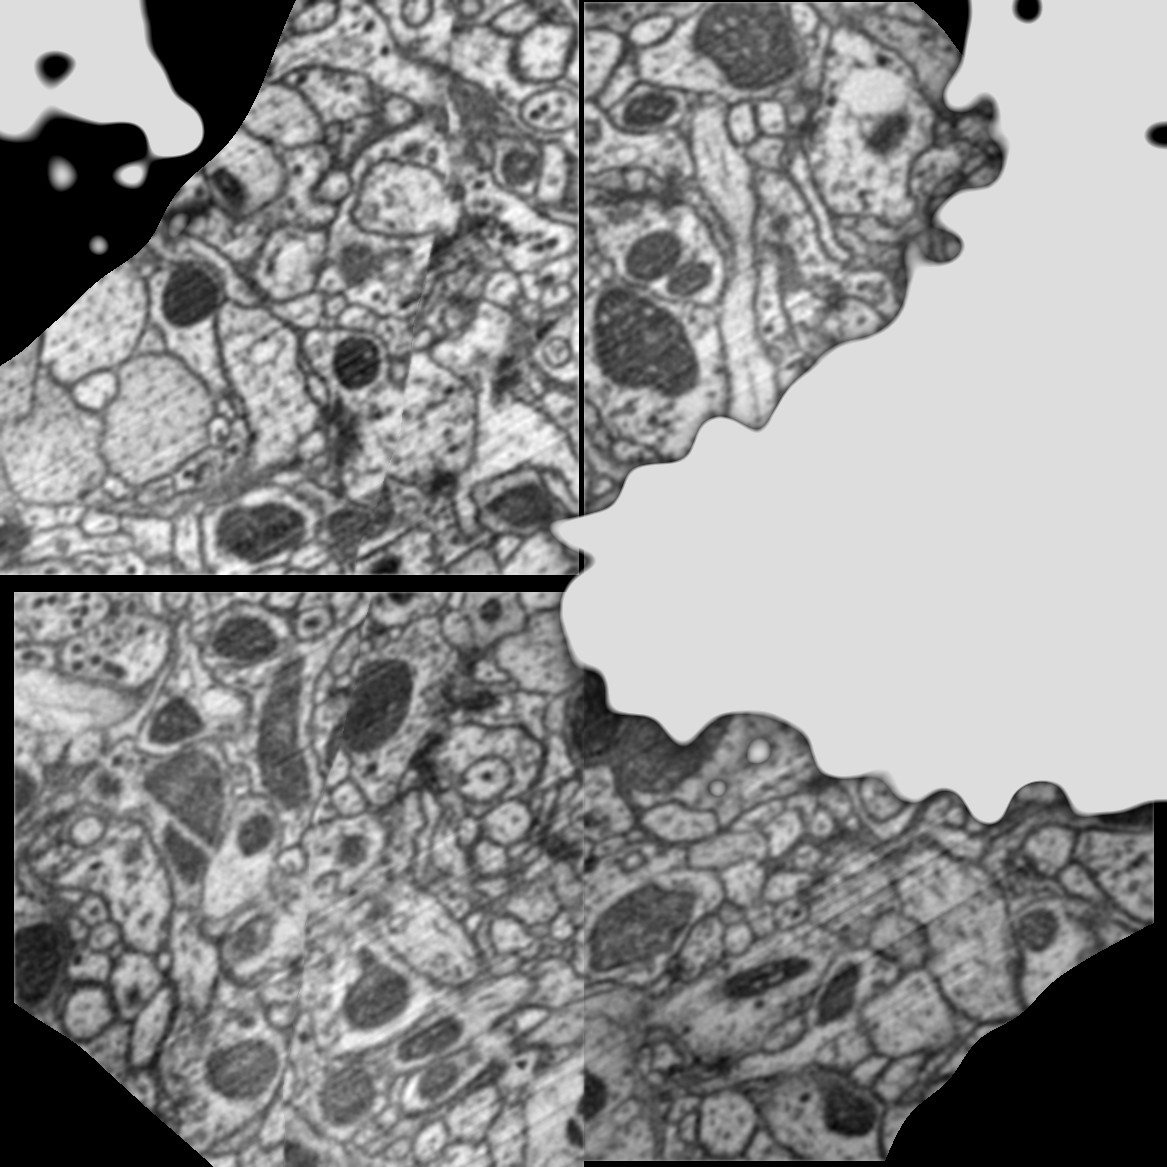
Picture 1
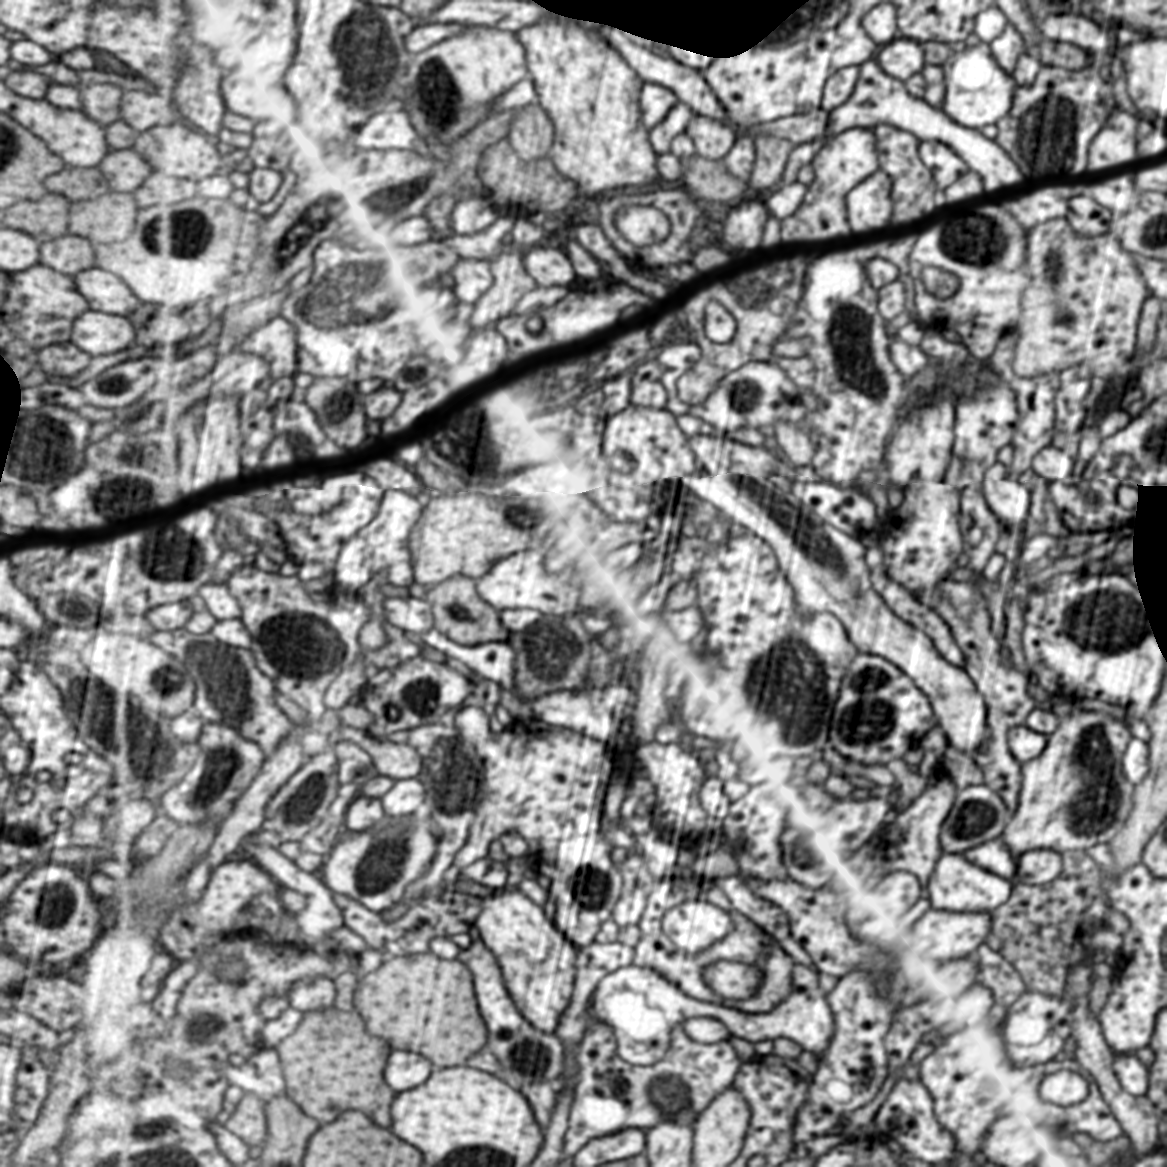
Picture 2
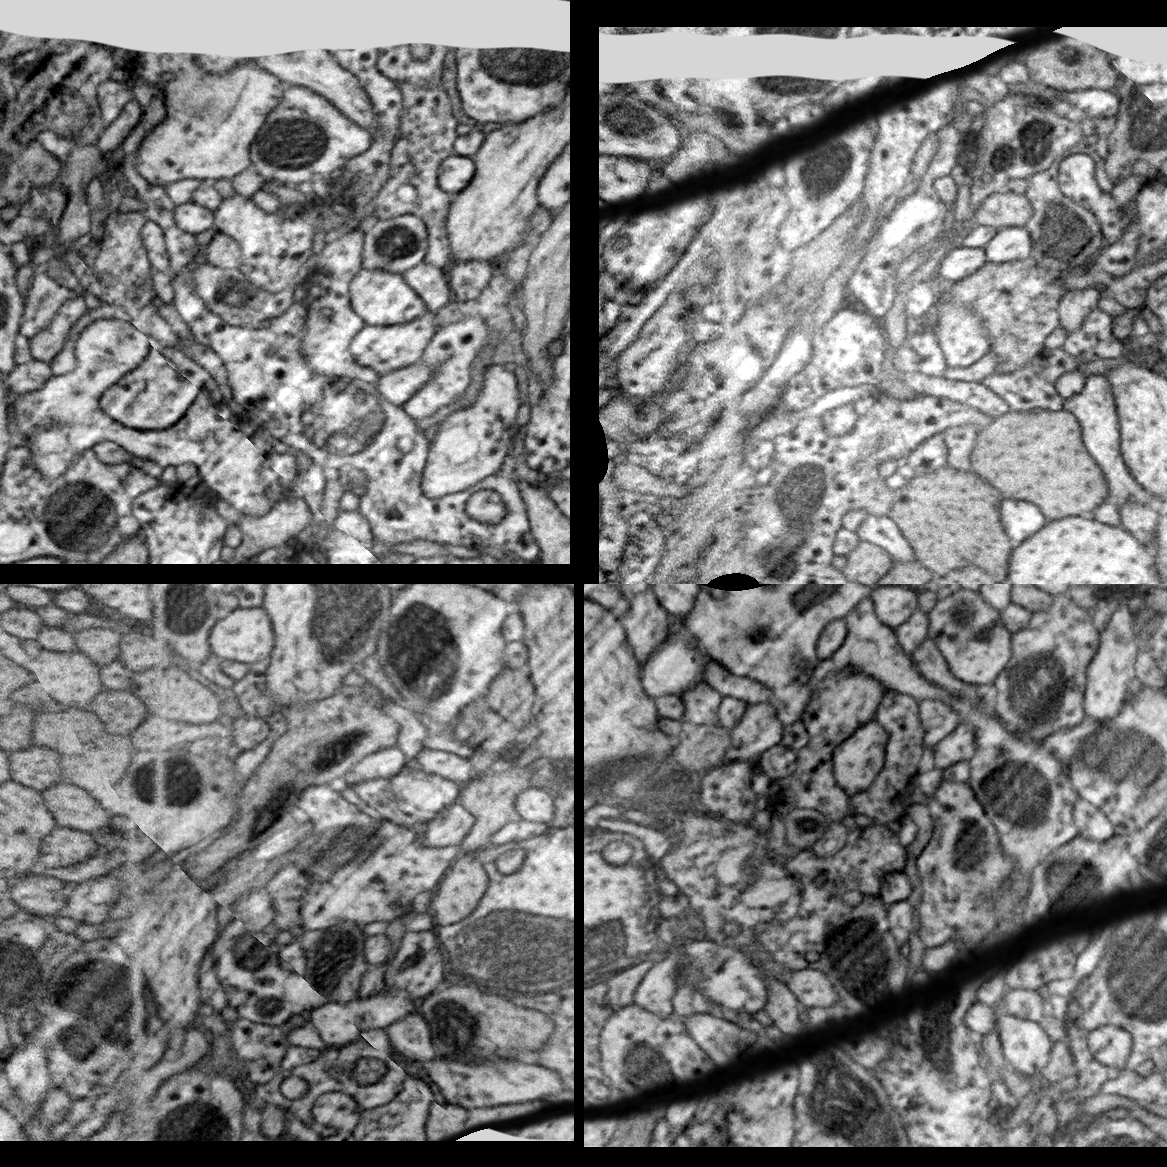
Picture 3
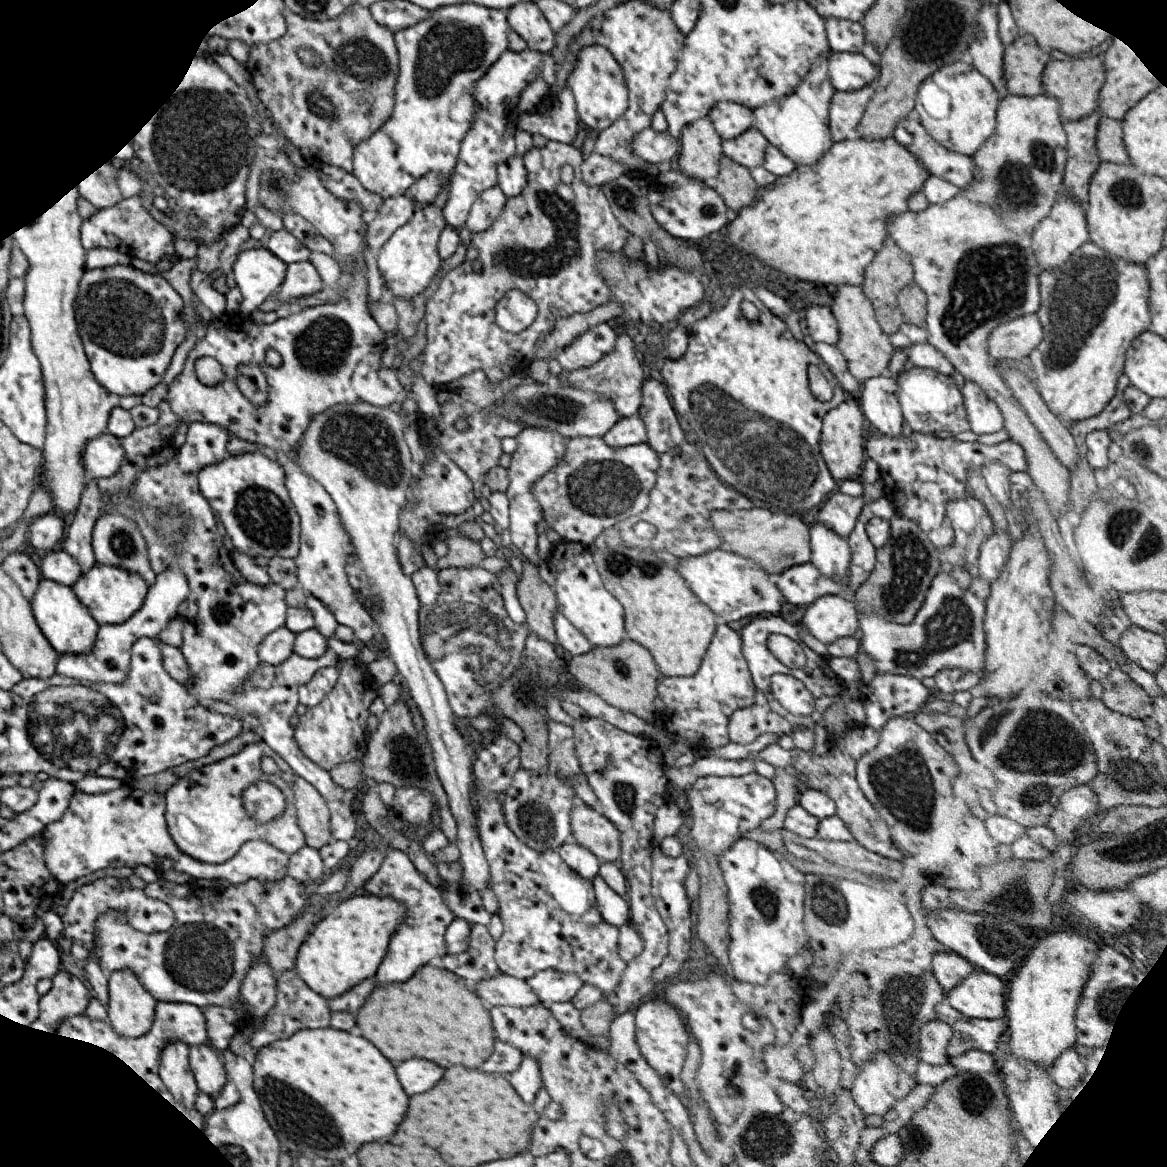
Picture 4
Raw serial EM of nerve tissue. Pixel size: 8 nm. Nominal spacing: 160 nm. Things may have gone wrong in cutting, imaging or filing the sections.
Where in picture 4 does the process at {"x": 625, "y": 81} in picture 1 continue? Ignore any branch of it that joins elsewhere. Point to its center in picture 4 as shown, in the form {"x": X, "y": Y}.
{"x": 58, "y": 566}

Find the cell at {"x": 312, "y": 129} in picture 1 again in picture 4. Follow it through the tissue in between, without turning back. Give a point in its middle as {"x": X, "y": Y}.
{"x": 131, "y": 1010}

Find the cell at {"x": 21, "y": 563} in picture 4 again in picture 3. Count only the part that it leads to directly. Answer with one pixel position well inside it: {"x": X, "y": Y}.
{"x": 455, "y": 346}

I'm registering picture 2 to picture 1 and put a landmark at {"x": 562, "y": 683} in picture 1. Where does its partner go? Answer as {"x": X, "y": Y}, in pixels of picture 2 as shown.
{"x": 439, "y": 507}

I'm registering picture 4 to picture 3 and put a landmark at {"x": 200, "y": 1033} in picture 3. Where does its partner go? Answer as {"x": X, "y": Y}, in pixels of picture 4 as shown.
{"x": 943, "y": 709}

